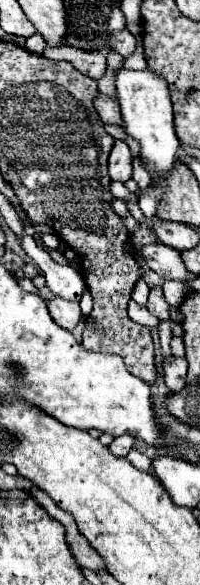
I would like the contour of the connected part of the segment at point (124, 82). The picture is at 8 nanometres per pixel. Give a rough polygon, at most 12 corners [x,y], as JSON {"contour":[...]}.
{"contour":[[121,67],[127,135],[159,175],[181,143],[165,77]]}

